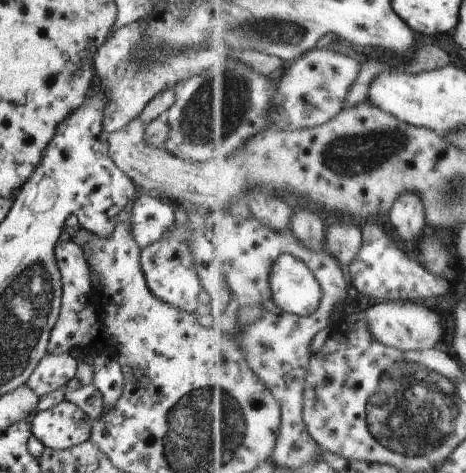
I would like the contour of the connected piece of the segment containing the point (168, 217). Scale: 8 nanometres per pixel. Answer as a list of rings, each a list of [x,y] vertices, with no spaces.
[[[140,192],[130,204],[131,229],[140,247],[148,246],[175,226],[175,204]]]

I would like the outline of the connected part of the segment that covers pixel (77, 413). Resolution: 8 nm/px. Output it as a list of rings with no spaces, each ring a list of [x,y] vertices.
[[[71,397],[36,411],[29,421],[31,434],[54,450],[69,449],[91,438],[93,420]]]

